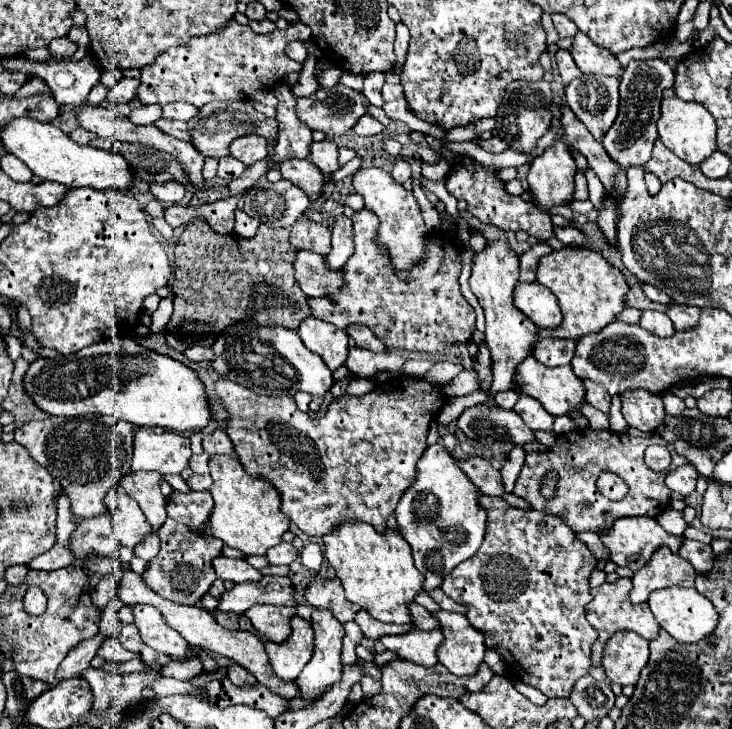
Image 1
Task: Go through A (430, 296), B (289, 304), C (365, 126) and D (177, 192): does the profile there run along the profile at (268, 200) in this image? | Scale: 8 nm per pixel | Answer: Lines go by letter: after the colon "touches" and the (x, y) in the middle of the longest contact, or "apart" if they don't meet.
A: apart
B: touches (275, 226)
C: apart
D: apart

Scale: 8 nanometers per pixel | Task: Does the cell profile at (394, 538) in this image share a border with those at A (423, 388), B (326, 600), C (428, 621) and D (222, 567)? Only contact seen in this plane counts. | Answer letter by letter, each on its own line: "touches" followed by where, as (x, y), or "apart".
A: touches (362, 522)
B: touches (344, 593)
C: touches (410, 613)
D: apart

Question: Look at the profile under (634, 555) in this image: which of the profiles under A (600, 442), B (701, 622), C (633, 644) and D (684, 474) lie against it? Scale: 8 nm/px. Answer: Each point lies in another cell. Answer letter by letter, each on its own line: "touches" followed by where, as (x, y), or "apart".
A: touches (627, 516)
B: apart
C: apart
D: apart

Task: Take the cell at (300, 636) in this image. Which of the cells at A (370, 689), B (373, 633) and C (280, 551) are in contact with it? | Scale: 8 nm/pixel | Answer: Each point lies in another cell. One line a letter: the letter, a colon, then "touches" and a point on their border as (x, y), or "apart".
A: apart
B: apart
C: apart

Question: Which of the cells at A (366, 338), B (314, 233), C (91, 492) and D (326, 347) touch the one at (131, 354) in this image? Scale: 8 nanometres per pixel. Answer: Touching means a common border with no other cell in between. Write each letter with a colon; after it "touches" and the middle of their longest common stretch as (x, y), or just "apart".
A: apart
B: apart
C: touches (97, 413)
D: apart

